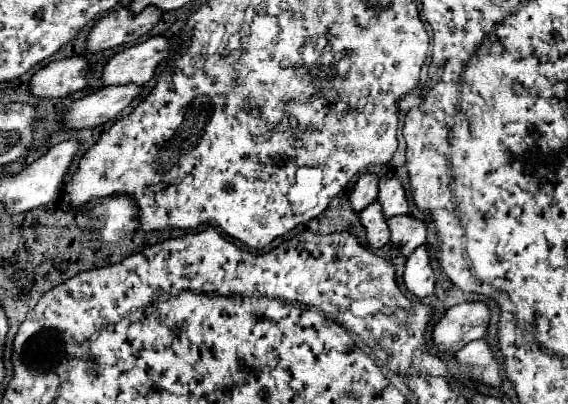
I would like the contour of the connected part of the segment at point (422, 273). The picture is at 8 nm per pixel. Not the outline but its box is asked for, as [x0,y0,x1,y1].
[403,245,435,297]

